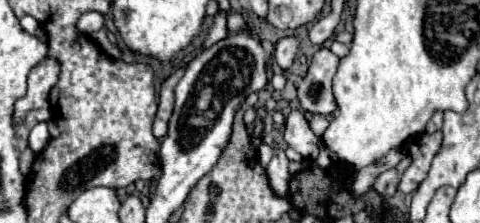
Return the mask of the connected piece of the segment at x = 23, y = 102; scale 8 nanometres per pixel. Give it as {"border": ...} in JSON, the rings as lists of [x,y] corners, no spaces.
{"border":[[[44,58],[38,62],[30,74],[28,74],[28,92],[24,98],[16,102],[16,120],[22,120],[28,110],[38,110],[38,108],[48,108],[48,96],[52,86],[58,82],[60,74],[60,64],[52,58]]]}

